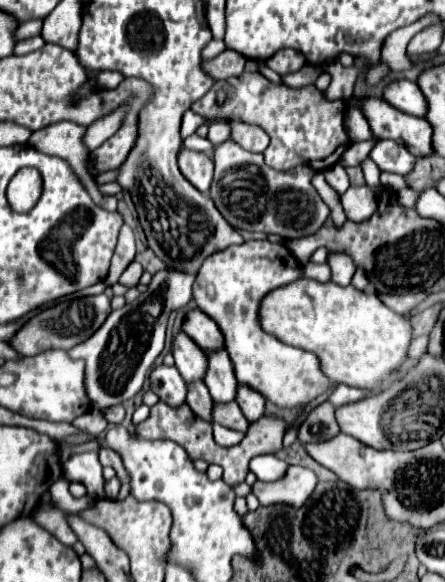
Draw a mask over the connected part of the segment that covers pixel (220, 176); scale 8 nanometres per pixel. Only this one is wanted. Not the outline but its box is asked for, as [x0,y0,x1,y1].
[210,140,328,240]

